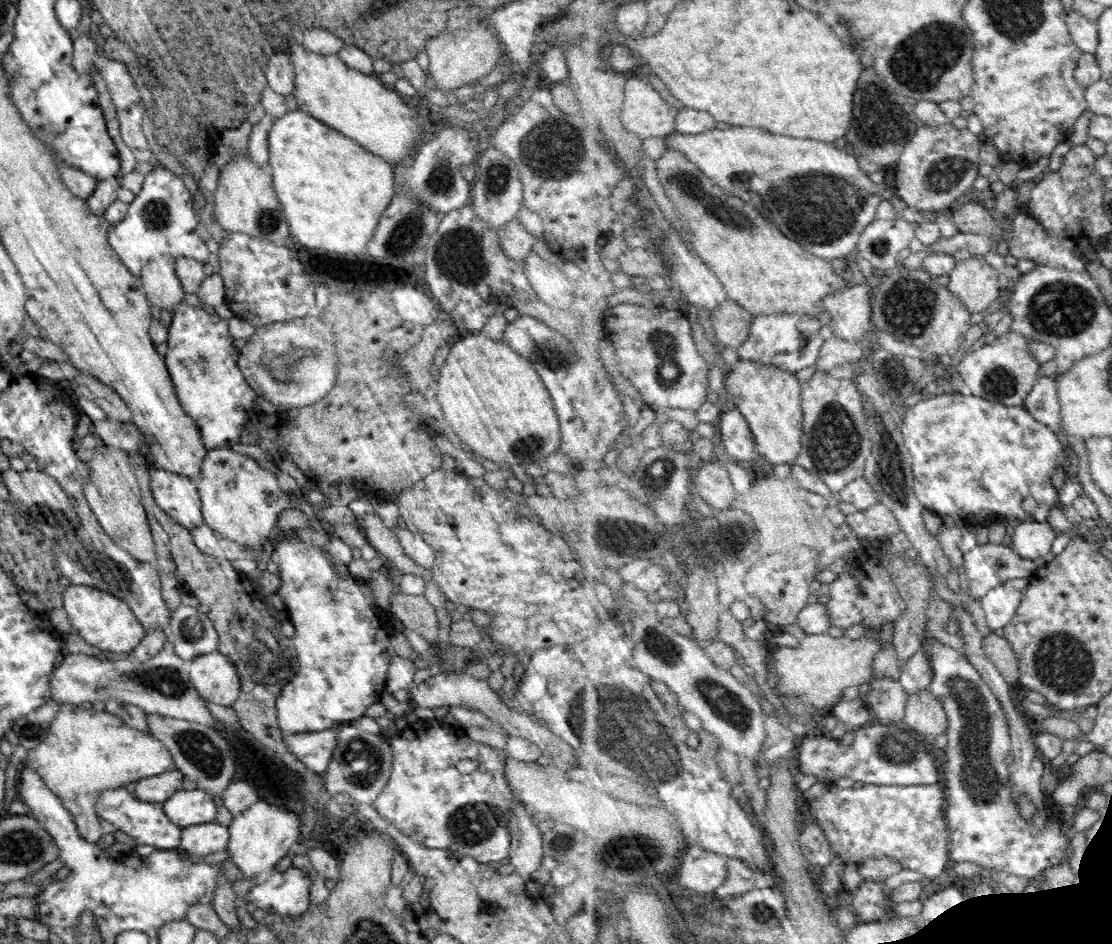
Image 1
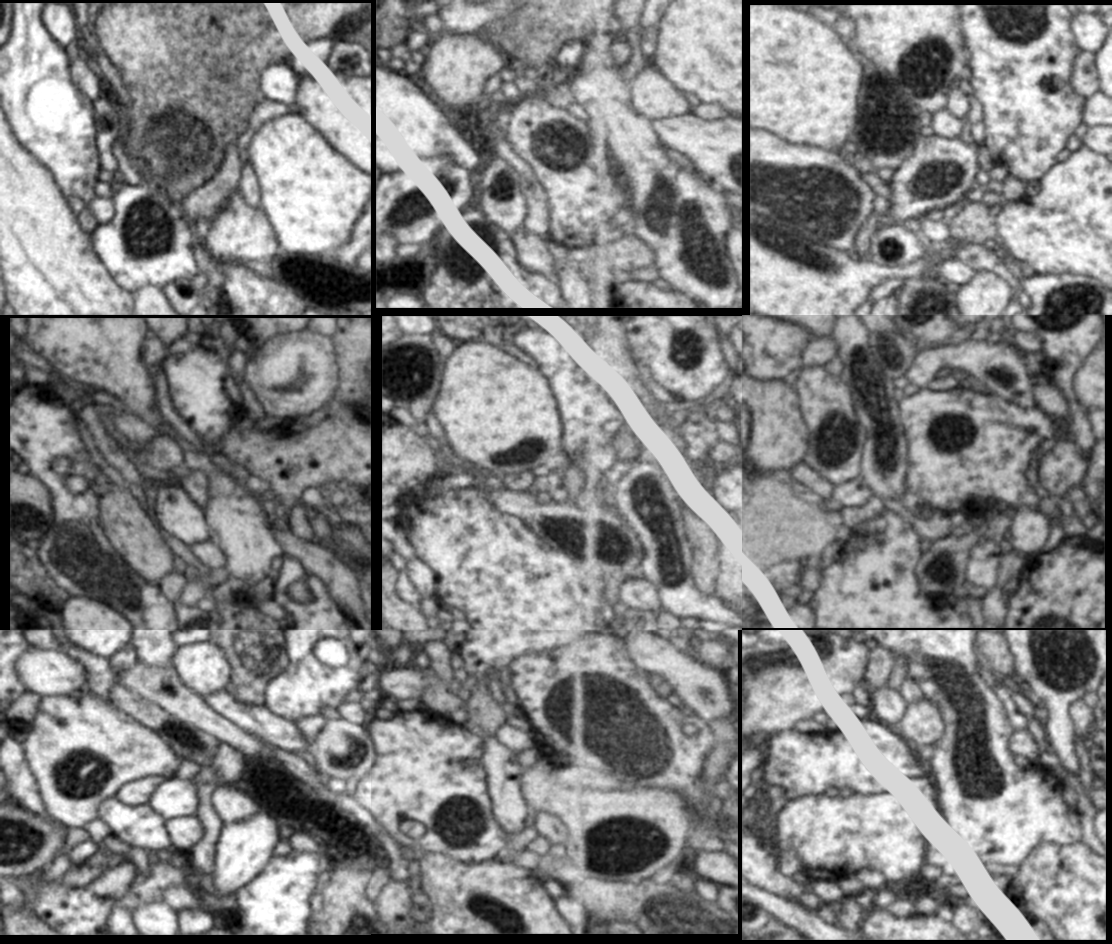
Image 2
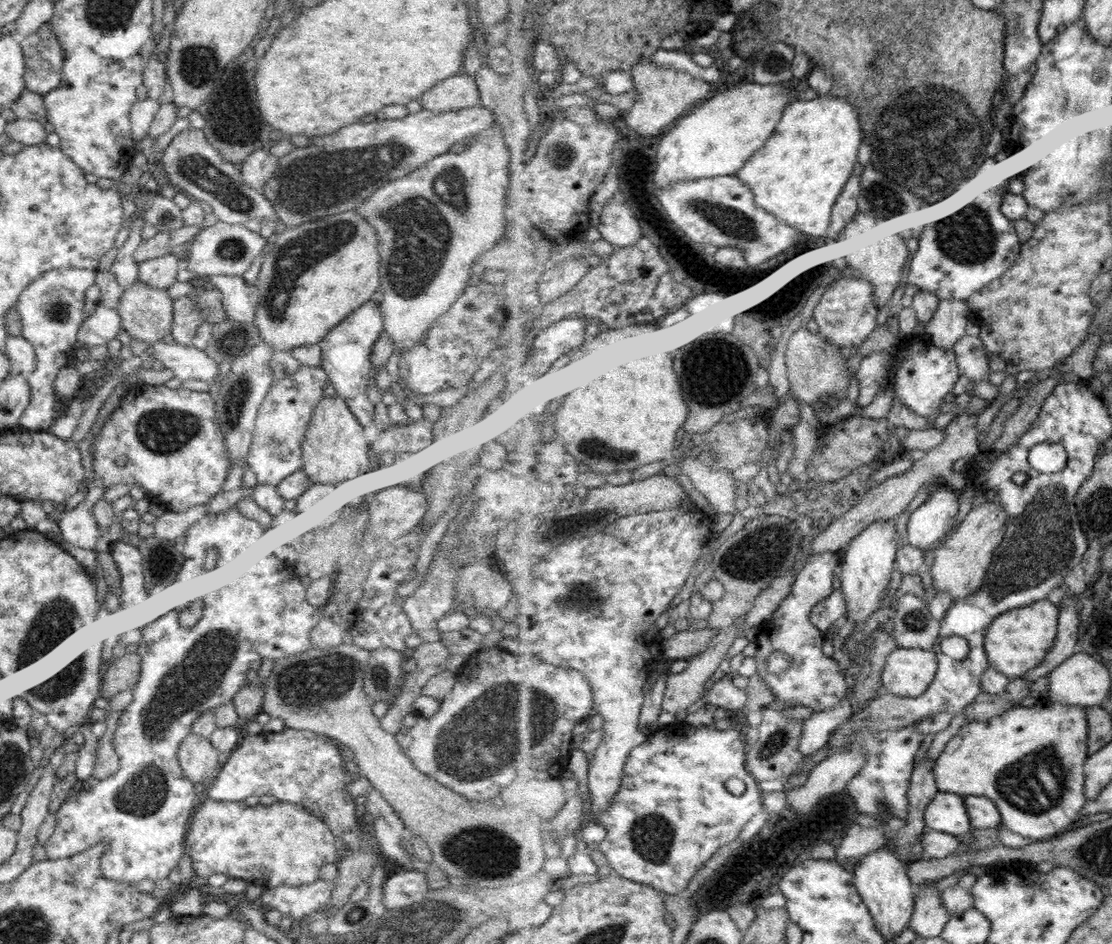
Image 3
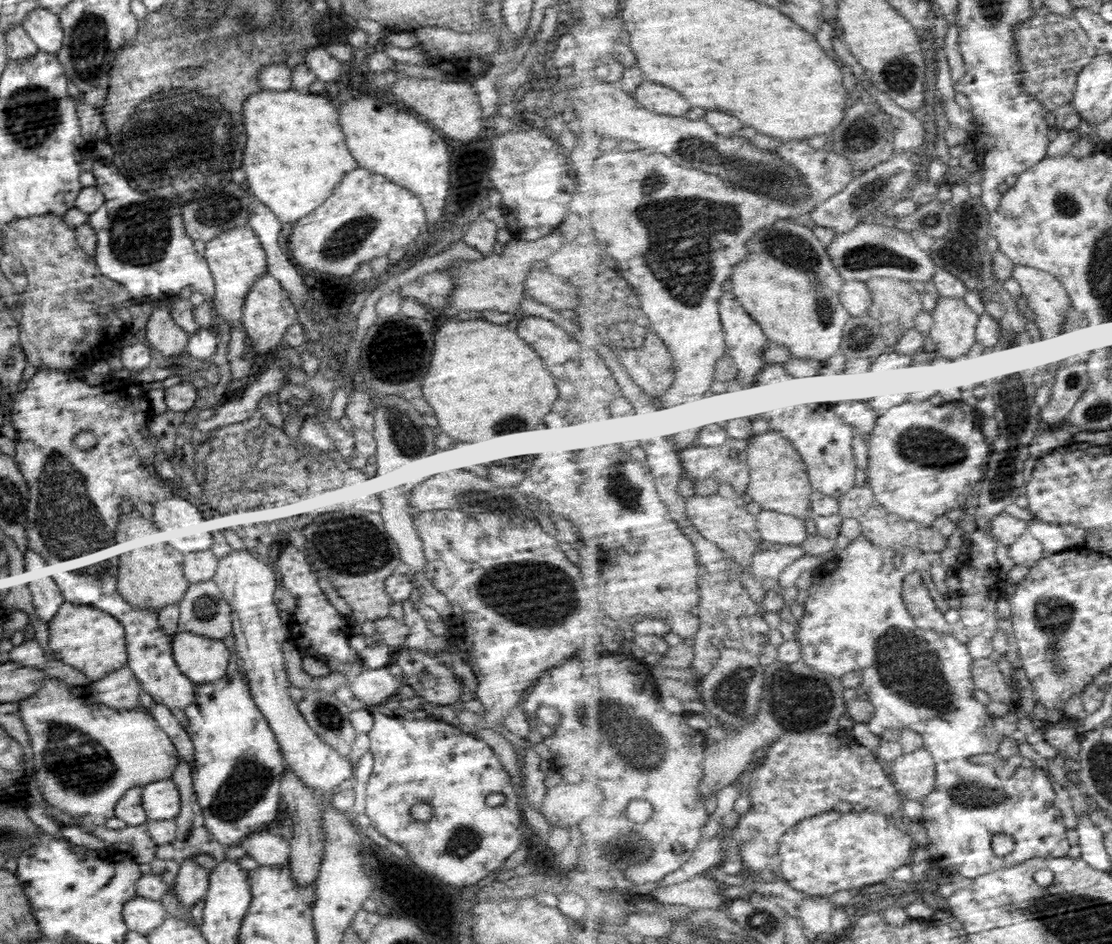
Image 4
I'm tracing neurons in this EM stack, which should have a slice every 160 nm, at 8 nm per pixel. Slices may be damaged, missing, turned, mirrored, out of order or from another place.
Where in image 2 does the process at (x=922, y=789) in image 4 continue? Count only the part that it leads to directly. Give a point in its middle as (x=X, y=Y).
(x=923, y=722)

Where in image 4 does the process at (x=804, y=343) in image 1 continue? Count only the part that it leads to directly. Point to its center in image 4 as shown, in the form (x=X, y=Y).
(x=745, y=340)

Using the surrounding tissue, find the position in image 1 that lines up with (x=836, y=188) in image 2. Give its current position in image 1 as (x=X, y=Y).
(x=824, y=187)

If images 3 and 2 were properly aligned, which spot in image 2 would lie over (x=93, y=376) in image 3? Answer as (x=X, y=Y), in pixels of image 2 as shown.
(x=1016, y=376)

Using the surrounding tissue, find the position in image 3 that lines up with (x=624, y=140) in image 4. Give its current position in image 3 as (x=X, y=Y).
(x=480, y=141)

